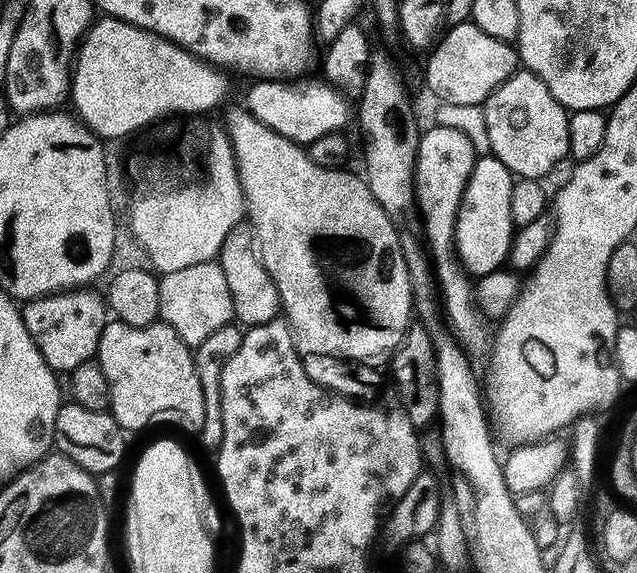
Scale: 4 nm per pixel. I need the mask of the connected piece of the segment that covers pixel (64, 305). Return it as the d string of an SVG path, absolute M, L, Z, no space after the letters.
M95 289L61 291L22 304L25 329L29 329L29 337L33 337L41 357L45 357L51 370L56 373L70 372L77 369L77 365L96 358L103 327L109 322L109 308L104 296L91 290Z

